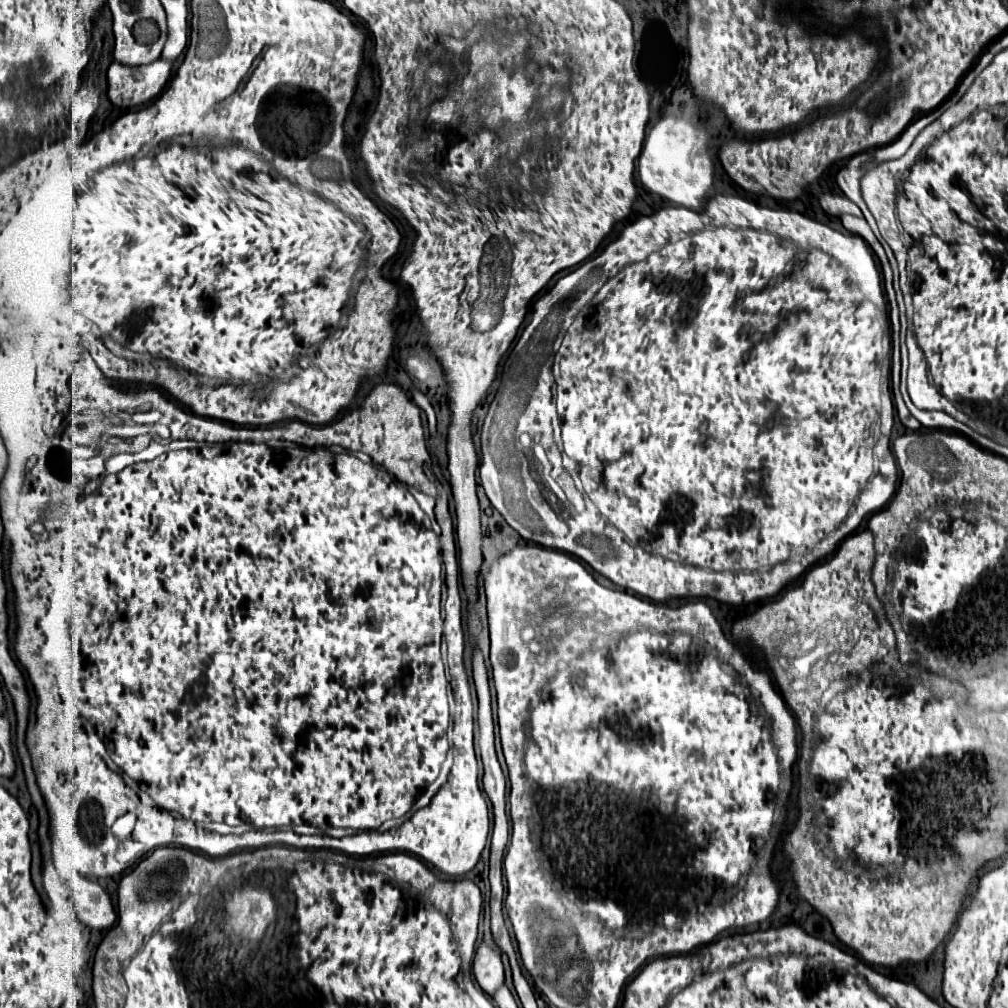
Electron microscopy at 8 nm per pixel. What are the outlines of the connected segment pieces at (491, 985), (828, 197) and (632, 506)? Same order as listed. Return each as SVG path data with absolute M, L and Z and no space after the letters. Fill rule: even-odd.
M479 945L473 961L473 975L477 983L483 987L485 993L493 995L493 991L503 983L503 963L501 955L495 947L489 945Z
M821 193L819 195L819 205L825 209L825 213L829 215L843 215L843 213L851 213L861 217L861 209L849 201L845 195L833 195L833 193Z
M735 195L711 197L705 203L705 211L667 205L653 215L639 217L629 223L615 241L561 277L553 289L535 301L531 321L505 361L503 373L509 373L509 389L496 392L481 428L479 477L491 505L523 539L571 553L615 585L651 601L713 597L741 605L777 595L825 557L815 553L823 554L827 549L827 557L831 556L849 533L861 527L865 517L881 511L889 503L897 487L897 467L889 449L894 425L889 380L890 321L879 276L875 255L859 235L845 235L797 211L763 207ZM637 379L641 381L639 387L633 385ZM537 387L549 389L545 397L555 404L551 423L533 423L533 391ZM681 481L685 481L683 507L679 503ZM822 541L826 542L824 548L815 549Z

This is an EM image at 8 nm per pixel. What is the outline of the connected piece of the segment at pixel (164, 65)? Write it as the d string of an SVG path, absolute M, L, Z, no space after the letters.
M159 57L155 63L129 67L113 61L107 69L107 95L119 107L141 105L169 83L173 73L173 61Z

